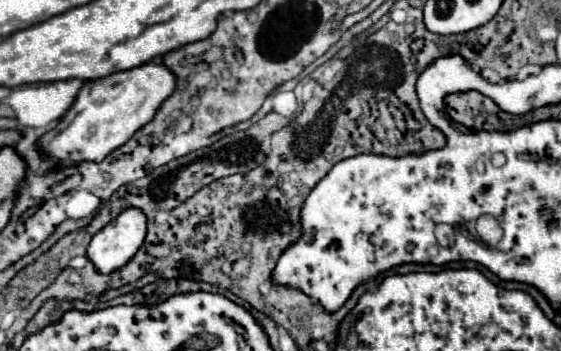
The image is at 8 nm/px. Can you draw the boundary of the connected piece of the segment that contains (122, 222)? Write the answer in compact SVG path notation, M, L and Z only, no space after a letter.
M138 209L122 211L104 229L94 233L86 257L92 261L98 273L112 273L124 267L146 237L146 217Z

